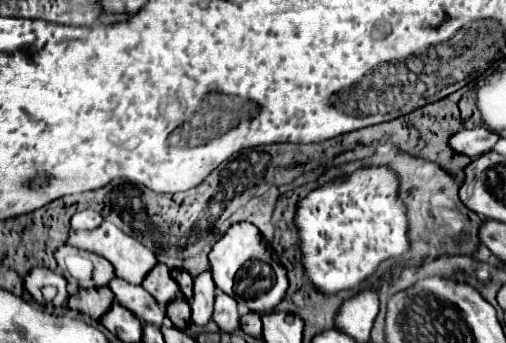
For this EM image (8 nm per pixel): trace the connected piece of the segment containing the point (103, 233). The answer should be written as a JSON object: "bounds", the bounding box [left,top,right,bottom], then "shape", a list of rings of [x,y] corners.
{"bounds":[67,221,157,285],"shape":[[[103,221],[103,225],[99,225],[99,229],[91,229],[91,231],[71,231],[69,233],[69,239],[67,239],[69,245],[73,247],[79,247],[79,249],[87,249],[87,251],[93,251],[101,257],[105,257],[113,269],[115,269],[115,275],[133,283],[133,285],[141,285],[141,281],[145,279],[145,275],[155,267],[157,259],[153,255],[153,251],[149,251],[143,243],[139,243],[135,237],[129,237],[125,235],[121,229],[117,229],[113,223],[109,221]]]}

